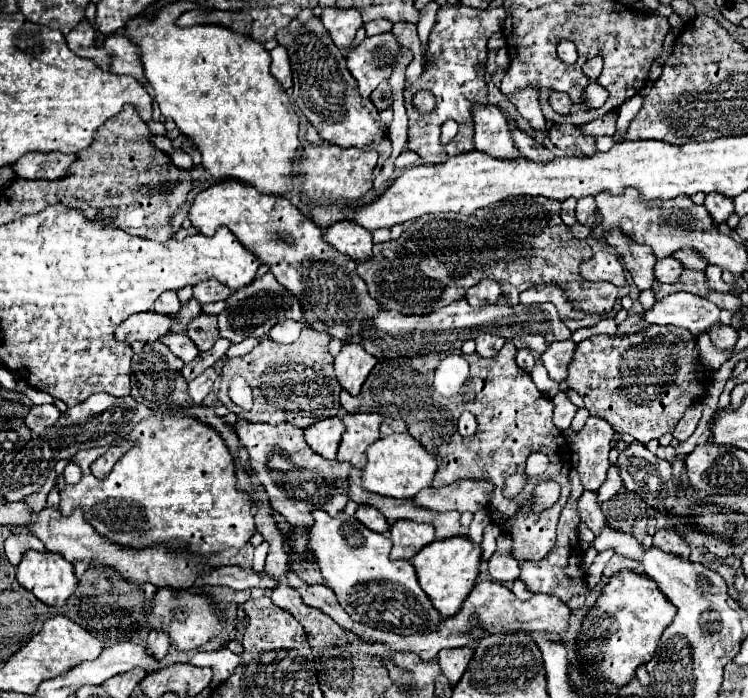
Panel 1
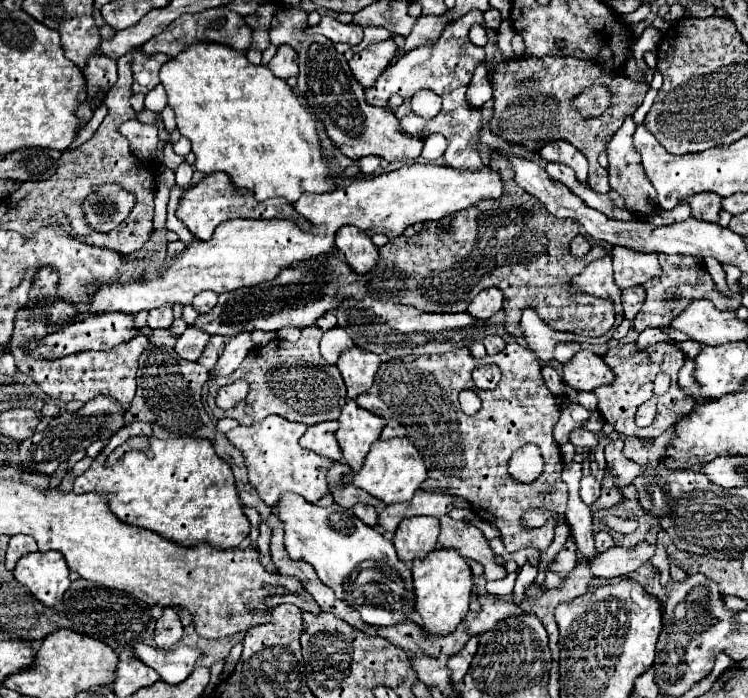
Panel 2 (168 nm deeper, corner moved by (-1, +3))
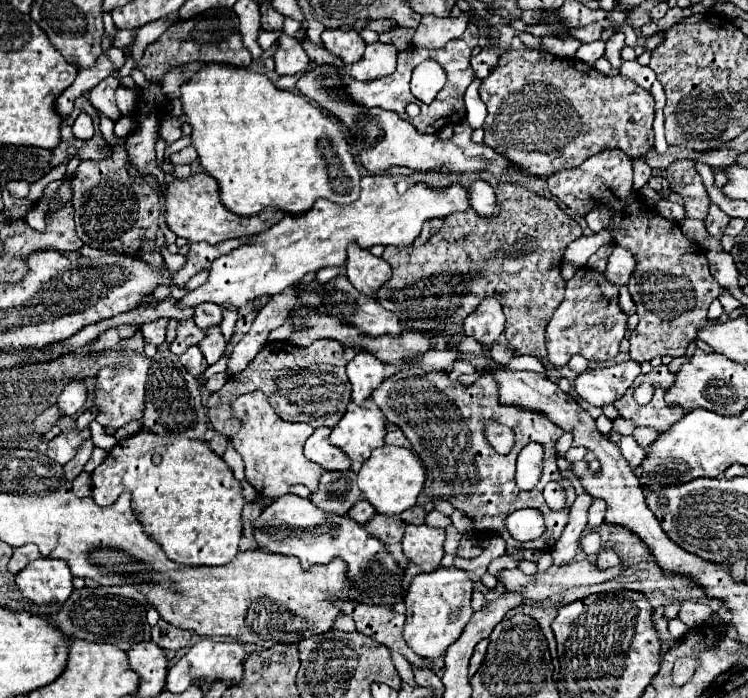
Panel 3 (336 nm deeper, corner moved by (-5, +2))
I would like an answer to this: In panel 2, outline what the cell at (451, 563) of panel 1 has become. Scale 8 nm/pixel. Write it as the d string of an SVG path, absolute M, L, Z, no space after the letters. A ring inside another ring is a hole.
M435 549L427 557L413 561L413 585L415 585L415 609L421 615L421 625L425 633L447 635L451 633L469 611L469 601L473 593L473 573L467 559L459 551Z

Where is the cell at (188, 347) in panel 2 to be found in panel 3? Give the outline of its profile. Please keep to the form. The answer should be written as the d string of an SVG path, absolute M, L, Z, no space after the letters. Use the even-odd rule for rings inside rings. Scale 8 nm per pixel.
M191 346L185 354L179 356L179 360L181 360L183 368L187 368L187 372L191 372L195 376L199 376L207 370L207 362L205 362L205 358L197 346Z

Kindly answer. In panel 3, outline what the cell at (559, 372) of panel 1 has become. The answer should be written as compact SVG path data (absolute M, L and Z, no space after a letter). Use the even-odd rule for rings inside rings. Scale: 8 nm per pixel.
M627 360L609 368L583 372L575 378L573 386L577 394L583 400L587 400L591 406L603 408L619 400L639 374L641 374L639 364L633 360Z

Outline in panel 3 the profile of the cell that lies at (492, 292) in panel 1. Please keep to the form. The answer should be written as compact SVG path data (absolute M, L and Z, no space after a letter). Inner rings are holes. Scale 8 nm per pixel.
M493 296L485 298L477 306L477 310L471 312L463 322L465 334L475 338L483 346L495 344L503 328L505 328L505 314L503 314L501 304Z

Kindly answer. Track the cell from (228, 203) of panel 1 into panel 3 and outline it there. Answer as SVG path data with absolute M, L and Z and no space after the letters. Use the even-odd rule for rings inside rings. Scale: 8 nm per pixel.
M193 174L185 180L173 180L165 190L165 222L167 226L181 238L189 242L207 242L207 244L219 244L229 238L243 238L243 236L255 236L259 232L269 230L275 226L283 214L279 210L267 210L259 216L251 218L239 218L237 214L229 214L229 210L219 200L219 186L215 178L209 174Z

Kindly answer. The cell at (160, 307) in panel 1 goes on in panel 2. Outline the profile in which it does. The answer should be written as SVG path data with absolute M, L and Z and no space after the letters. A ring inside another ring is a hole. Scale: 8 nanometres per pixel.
M163 305L163 307L159 307L159 309L151 309L151 311L149 311L147 325L153 327L153 329L171 327L171 325L173 325L173 307L171 307L171 305Z

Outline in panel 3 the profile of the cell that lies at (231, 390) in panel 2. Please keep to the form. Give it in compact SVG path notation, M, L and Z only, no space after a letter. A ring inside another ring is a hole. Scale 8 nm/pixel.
M257 390L233 400L233 416L241 420L241 430L233 436L233 446L245 462L245 478L261 496L279 498L289 492L291 486L303 484L311 492L317 490L323 468L313 464L303 454L303 444L313 432L307 424L291 424L281 420L269 404L269 398Z

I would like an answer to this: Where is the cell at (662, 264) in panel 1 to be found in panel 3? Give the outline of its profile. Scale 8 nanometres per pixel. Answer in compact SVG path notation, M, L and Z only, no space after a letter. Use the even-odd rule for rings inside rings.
M615 246L611 256L607 258L607 268L605 268L603 274L607 274L609 282L615 282L617 286L623 286L629 280L633 268L635 268L635 258L631 256L631 252Z

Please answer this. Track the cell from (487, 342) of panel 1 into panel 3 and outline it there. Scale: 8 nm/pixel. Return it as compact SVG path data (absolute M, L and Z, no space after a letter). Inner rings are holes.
M495 344L495 346L491 346L489 354L491 354L491 358L493 358L495 362L499 362L499 364L509 364L509 360L513 358L513 350L511 350L509 346L505 346L505 344Z

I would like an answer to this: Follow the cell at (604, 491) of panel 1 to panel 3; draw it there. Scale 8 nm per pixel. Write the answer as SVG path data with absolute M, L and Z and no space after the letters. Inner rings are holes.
M611 432L611 434L609 434L609 440L619 446L623 458L627 460L627 464L629 464L631 468L639 468L639 466L641 466L643 458L645 458L645 450L635 442L633 436L621 436L621 434L617 434L617 432Z

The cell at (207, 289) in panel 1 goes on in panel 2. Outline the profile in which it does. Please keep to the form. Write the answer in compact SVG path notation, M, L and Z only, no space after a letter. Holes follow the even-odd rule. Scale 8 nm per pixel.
M203 291L203 293L197 293L195 295L195 299L193 299L193 307L199 311L199 313L209 313L213 307L215 307L215 303L217 303L217 293L211 293L211 291Z

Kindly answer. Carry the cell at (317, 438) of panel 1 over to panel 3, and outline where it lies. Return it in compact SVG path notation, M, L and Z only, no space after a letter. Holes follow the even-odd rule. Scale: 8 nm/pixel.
M317 428L305 444L305 456L311 462L317 462L319 466L331 472L349 470L351 460L347 458L347 454L343 454L343 450L329 444L329 434L331 434L331 428Z

